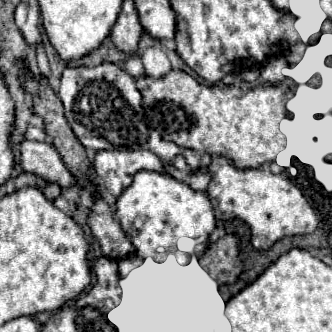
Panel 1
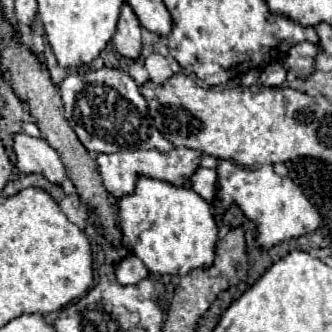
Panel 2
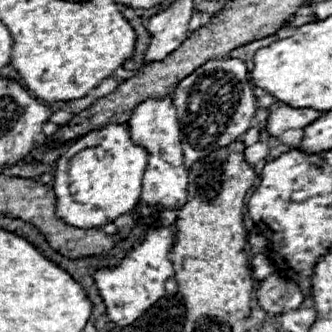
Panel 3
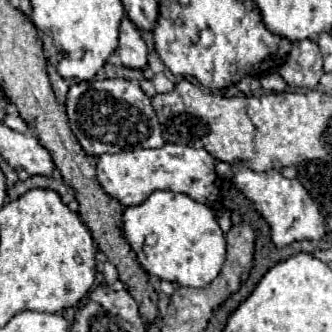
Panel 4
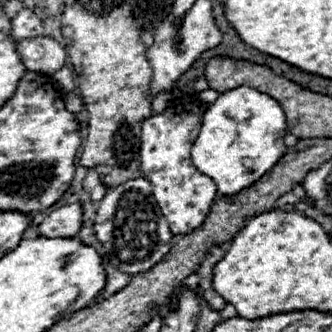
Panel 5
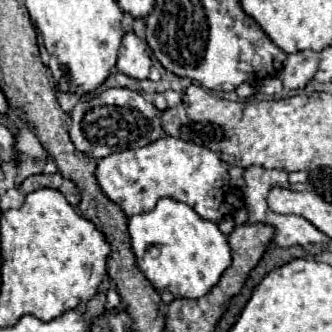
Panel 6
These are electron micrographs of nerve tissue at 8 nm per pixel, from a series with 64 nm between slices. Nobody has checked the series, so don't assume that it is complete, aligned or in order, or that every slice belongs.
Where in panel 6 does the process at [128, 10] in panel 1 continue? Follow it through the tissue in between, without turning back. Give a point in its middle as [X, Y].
[133, 60]

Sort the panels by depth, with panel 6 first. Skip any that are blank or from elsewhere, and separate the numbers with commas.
6, 5, 4, 3, 2, 1

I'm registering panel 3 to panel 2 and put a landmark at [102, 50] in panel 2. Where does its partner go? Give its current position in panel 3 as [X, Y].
[277, 94]

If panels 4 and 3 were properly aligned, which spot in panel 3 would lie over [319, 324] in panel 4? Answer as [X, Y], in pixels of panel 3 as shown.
[20, 330]

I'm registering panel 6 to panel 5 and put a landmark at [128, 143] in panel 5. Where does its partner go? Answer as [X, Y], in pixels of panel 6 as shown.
[196, 133]

